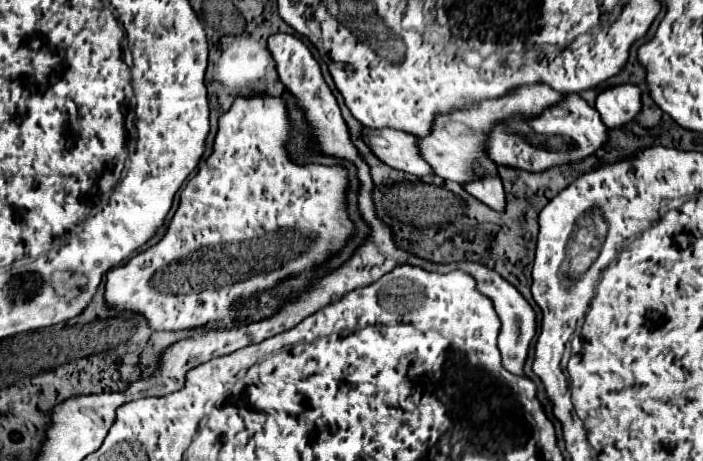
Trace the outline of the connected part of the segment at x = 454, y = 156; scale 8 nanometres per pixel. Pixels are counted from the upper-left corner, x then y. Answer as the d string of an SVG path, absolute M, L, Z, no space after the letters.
M540 82L540 84L520 86L500 98L480 100L480 102L474 102L468 106L460 106L448 114L440 114L434 120L432 132L428 136L418 138L420 156L430 164L430 168L436 176L440 176L444 180L454 180L458 184L468 182L468 178L476 178L476 174L498 174L496 164L490 162L482 152L484 136L492 130L492 126L496 122L500 122L502 118L508 118L514 114L534 116L542 110L546 110L548 106L556 104L558 100L562 100L562 94L552 90L548 84Z

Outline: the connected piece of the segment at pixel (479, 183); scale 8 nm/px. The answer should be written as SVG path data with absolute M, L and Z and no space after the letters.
M498 176L476 178L468 184L464 184L464 190L494 210L504 210L504 206L506 206L502 182Z

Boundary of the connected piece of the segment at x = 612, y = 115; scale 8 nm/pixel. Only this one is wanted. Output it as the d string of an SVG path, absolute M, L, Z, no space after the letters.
M636 84L606 88L596 98L596 110L608 128L624 126L640 112L640 88Z

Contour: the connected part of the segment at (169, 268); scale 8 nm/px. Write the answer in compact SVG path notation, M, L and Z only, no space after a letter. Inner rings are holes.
M236 98L232 110L220 116L214 152L182 190L180 206L164 238L108 272L106 302L116 310L144 314L154 330L184 330L206 322L244 318L260 308L256 290L274 288L286 276L300 276L308 266L320 264L340 250L354 230L346 210L342 212L342 206L346 208L346 170L342 166L294 164L284 148L288 132L290 120L282 98ZM238 298L242 308L234 316Z

